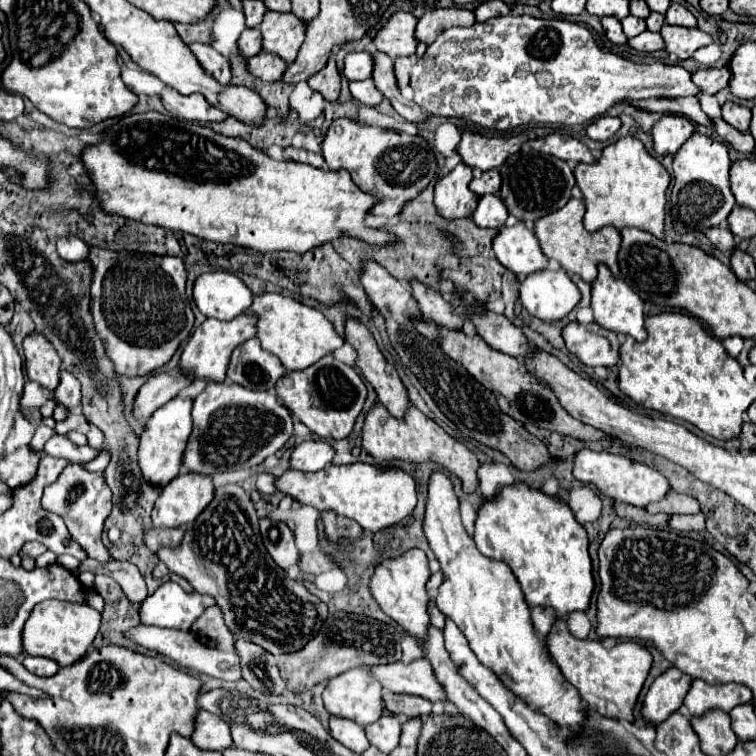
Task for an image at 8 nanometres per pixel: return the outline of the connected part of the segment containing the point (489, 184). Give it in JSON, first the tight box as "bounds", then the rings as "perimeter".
{"bounds":[469,170,501,196],"perimeter":[[[497,170],[491,172],[483,172],[481,178],[473,178],[469,188],[477,194],[477,196],[485,196],[485,194],[497,194],[501,186],[501,176]]]}

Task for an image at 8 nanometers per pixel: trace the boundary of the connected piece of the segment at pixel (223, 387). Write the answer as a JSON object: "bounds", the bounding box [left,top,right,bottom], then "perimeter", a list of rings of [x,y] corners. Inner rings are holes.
{"bounds":[183,382,295,474],"perimeter":[[[235,382],[207,384],[193,400],[193,432],[183,454],[183,464],[199,474],[255,468],[287,444],[293,436],[293,424],[295,418],[291,418],[291,412],[269,392],[249,390]]]}

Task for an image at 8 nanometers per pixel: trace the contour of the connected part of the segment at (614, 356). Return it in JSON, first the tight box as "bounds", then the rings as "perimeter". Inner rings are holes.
{"bounds":[563,322,619,368],"perimeter":[[[571,322],[563,330],[567,350],[575,354],[585,366],[611,368],[619,362],[619,342],[615,332],[599,324]]]}

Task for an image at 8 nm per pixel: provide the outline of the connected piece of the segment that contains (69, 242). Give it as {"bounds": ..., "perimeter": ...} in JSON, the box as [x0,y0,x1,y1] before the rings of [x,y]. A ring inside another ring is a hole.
{"bounds":[57,234,89,262],"perimeter":[[[69,234],[69,236],[57,240],[57,254],[67,262],[87,260],[87,252],[89,252],[89,246],[77,236]]]}

